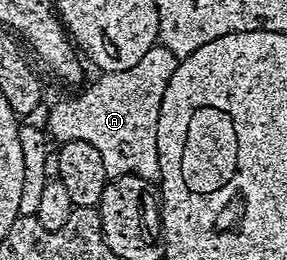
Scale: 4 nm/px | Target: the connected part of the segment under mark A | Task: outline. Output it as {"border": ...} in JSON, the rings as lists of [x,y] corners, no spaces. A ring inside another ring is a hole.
{"border":[[[157,46],[146,50],[142,62],[130,66],[130,70],[97,75],[84,97],[60,100],[49,110],[47,135],[60,144],[71,140],[90,142],[102,154],[102,166],[106,166],[110,178],[137,175],[159,181],[158,114],[165,106],[163,94],[170,86],[170,78],[174,78],[177,63],[171,50]]]}

